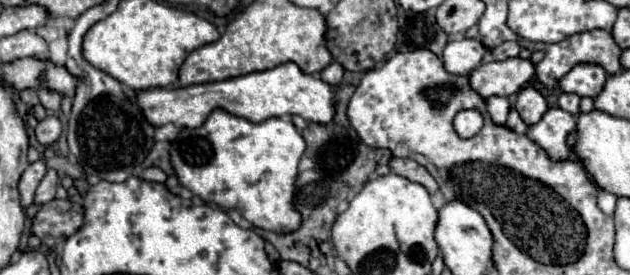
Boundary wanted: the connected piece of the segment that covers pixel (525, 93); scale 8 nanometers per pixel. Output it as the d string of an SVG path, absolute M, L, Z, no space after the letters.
M523 87L519 91L519 95L517 95L515 107L517 107L521 119L527 125L537 123L545 115L545 111L547 111L547 103L545 103L543 95L535 87Z

